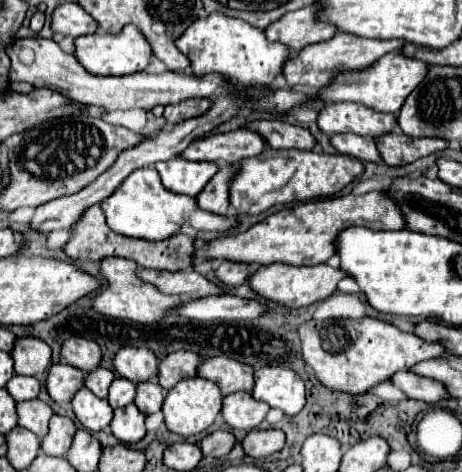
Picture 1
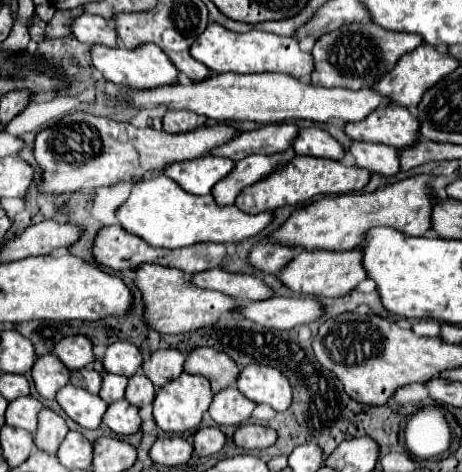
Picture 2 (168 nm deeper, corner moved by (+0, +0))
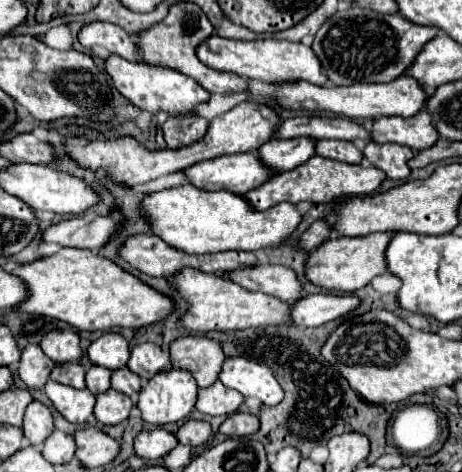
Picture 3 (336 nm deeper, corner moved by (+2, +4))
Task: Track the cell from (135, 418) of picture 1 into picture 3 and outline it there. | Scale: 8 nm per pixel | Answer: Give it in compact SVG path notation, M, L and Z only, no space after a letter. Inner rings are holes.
M114 388L102 392L96 396L96 406L94 406L94 416L108 426L116 426L124 422L132 410L132 400L126 394L116 392Z

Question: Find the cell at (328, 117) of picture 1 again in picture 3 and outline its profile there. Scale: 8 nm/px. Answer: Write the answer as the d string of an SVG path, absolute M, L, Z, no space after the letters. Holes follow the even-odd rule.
M422 110L412 118L376 118L372 122L372 138L380 144L394 142L408 146L414 152L422 152L432 148L440 136L428 112Z

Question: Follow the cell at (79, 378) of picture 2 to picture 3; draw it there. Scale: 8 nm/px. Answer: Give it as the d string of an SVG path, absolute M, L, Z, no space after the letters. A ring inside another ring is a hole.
M78 362L56 364L56 368L52 368L52 372L50 372L50 380L60 382L60 384L68 384L74 388L86 388L84 368Z

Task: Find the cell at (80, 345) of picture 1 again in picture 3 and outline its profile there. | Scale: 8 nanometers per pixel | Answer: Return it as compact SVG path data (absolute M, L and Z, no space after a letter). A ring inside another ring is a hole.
M68 328L68 330L52 330L48 332L42 342L40 348L44 350L44 354L56 362L76 362L82 356L82 348L80 348L80 336L76 334L76 330Z

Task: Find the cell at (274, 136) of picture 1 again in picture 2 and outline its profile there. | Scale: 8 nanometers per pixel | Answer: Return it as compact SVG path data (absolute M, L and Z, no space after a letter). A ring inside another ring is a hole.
M302 128L292 142L292 150L296 154L332 158L332 160L338 160L344 154L342 146L328 132L320 128Z

